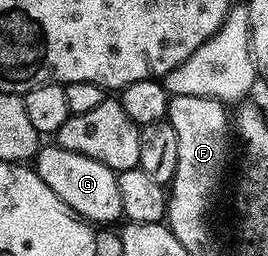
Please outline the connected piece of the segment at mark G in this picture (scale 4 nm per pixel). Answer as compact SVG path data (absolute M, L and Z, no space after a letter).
M44 145L34 156L34 170L75 215L87 219L89 223L112 225L123 216L122 193L118 193L117 172L102 165L102 161L94 161L94 157L82 157L82 153L70 153L70 149Z

